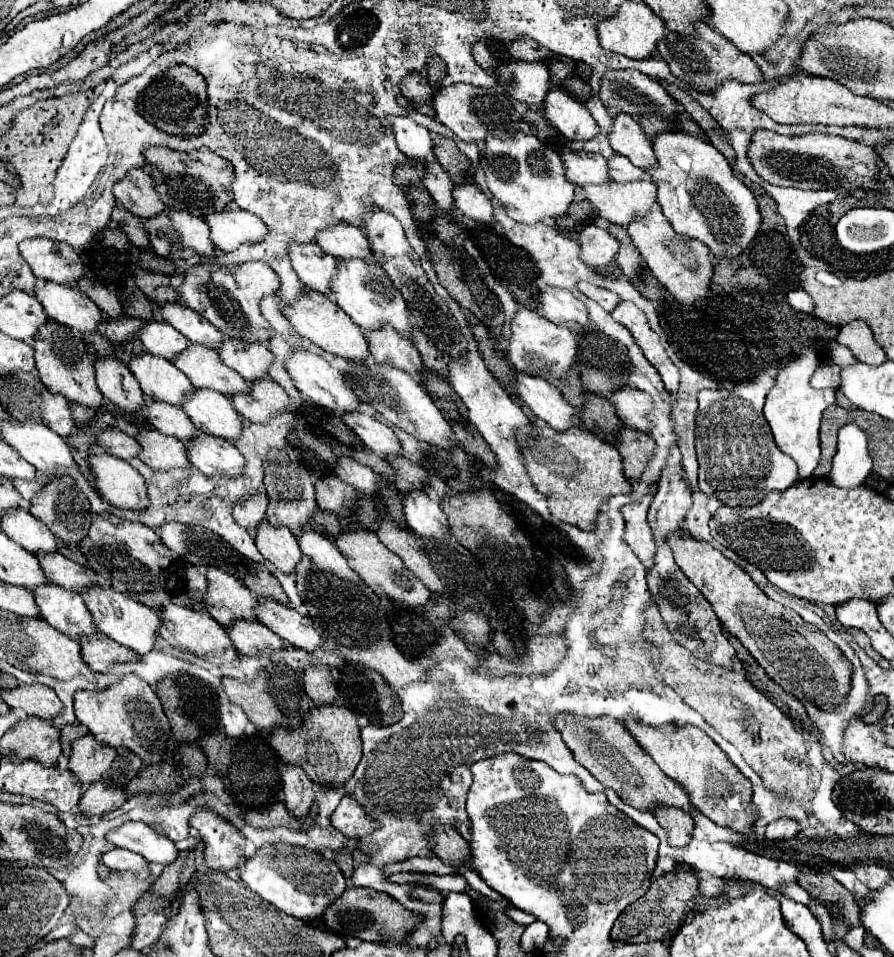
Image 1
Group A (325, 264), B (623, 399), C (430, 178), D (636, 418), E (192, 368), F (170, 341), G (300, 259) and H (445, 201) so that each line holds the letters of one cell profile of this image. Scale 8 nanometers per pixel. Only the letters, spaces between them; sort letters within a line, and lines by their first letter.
A G
B D
C H
E
F

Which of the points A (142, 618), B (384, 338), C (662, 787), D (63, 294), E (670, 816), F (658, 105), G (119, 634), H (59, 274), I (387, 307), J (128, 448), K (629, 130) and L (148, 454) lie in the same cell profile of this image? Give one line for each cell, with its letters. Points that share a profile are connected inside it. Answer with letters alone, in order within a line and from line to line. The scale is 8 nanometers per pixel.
A G
B
C
D
E
F
H
I
J
K
L

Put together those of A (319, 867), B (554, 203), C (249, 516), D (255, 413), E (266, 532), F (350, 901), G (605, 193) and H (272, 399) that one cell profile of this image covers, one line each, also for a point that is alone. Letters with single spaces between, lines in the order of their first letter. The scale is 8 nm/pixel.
A
B
C
D H
E
F
G

